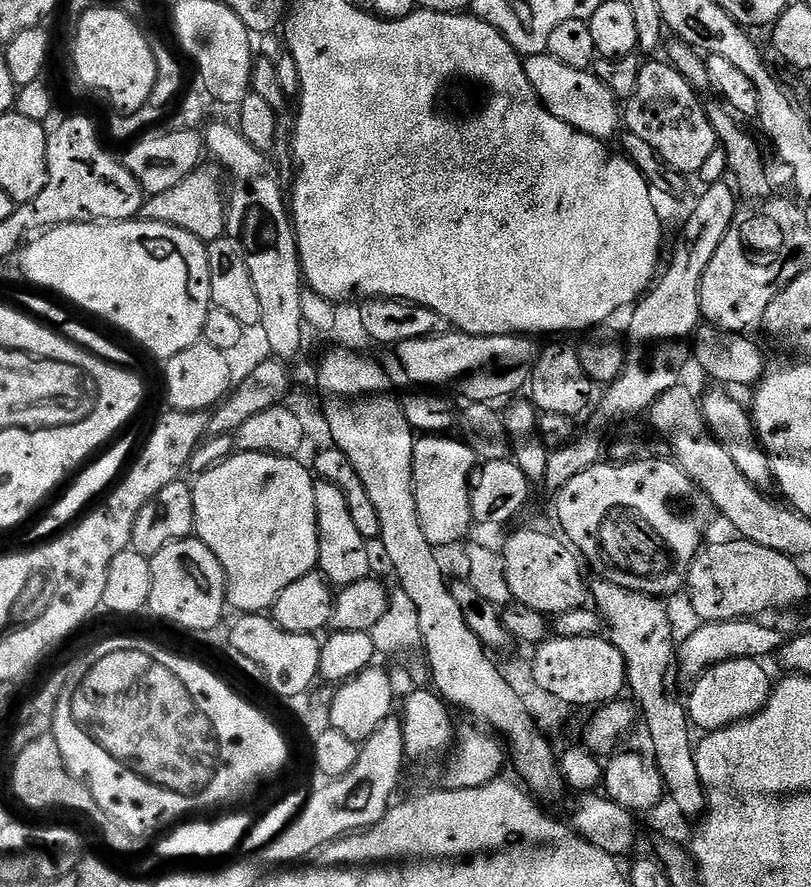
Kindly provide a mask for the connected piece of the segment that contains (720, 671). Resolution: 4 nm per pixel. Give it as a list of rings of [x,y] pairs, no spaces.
[[[759,659],[727,660],[715,664],[706,670],[691,685],[692,693],[686,699],[688,718],[697,729],[704,728],[705,733],[717,732],[720,728],[729,728],[737,720],[747,720],[768,705],[772,696],[774,680],[768,677]]]

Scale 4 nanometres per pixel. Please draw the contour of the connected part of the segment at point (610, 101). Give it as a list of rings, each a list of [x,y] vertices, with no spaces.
[[[539,52],[524,60],[526,78],[530,78],[530,86],[538,94],[540,101],[554,114],[554,118],[562,118],[570,126],[580,132],[590,134],[594,138],[608,142],[612,135],[622,128],[622,104],[616,96],[596,77],[595,71],[566,66],[566,62],[558,62],[558,58]]]

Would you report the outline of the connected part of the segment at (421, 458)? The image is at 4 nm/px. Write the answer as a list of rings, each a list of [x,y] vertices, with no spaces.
[[[424,434],[414,446],[412,485],[416,491],[418,522],[422,522],[422,534],[426,534],[433,546],[456,544],[474,528],[470,485],[478,468],[478,457],[463,439],[451,440],[450,437],[448,434]]]

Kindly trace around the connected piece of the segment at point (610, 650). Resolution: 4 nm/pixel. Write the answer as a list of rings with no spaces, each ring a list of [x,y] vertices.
[[[553,635],[535,649],[536,657],[531,657],[534,679],[543,690],[562,698],[568,705],[611,704],[625,691],[628,671],[622,654],[603,635],[582,638],[562,638]]]

